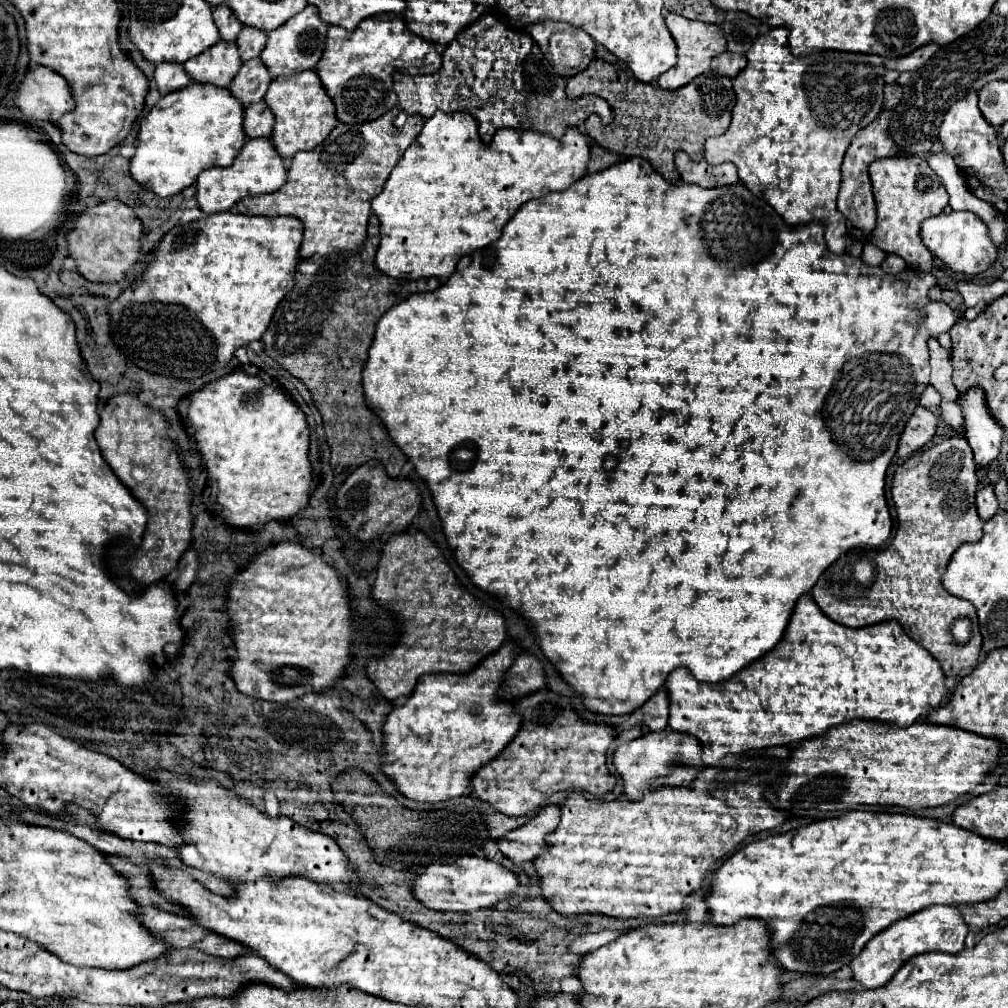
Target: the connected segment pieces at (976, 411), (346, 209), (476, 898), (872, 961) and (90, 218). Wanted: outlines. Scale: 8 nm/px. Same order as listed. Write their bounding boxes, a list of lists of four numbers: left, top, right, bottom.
[[958,389,1002,467],[236,107,424,259],[412,857,518,911],[852,905,968,989],[66,199,142,283]]

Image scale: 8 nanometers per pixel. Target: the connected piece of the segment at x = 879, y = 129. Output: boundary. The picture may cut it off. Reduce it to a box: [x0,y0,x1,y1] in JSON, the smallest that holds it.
[838,111,898,233]

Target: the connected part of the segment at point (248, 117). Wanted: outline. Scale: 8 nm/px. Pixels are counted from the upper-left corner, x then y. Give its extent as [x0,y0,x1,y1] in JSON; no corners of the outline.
[244,103,274,139]

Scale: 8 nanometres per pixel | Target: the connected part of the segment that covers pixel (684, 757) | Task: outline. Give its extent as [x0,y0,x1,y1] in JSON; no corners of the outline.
[612,729,704,801]

